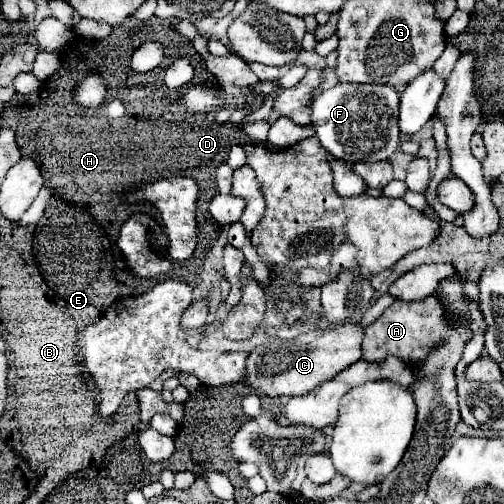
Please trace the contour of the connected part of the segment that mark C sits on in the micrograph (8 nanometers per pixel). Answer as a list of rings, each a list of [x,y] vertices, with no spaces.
[[[344,323],[334,329],[312,329],[294,339],[272,339],[250,353],[244,381],[270,397],[306,395],[348,365],[362,359],[362,339],[364,331],[360,323]]]

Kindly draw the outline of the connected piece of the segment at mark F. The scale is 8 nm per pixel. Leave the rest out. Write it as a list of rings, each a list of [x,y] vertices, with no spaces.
[[[338,83],[310,101],[312,125],[322,147],[346,163],[386,161],[400,145],[398,103],[400,95],[394,87]]]

